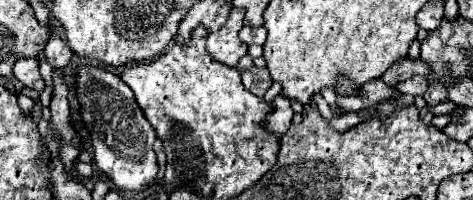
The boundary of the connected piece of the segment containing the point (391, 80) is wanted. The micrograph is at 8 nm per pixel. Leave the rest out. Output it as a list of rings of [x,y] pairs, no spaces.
[[[404,56],[404,58],[398,60],[396,64],[392,64],[392,68],[388,68],[388,72],[384,72],[382,80],[384,80],[386,84],[390,84],[390,86],[396,86],[398,82],[402,82],[402,80],[406,80],[406,78],[412,78],[412,76],[416,76],[416,74],[420,74],[420,76],[424,76],[424,78],[430,80],[430,78],[432,78],[430,64],[424,62],[422,58],[412,60],[412,58],[408,58],[408,56]]]

